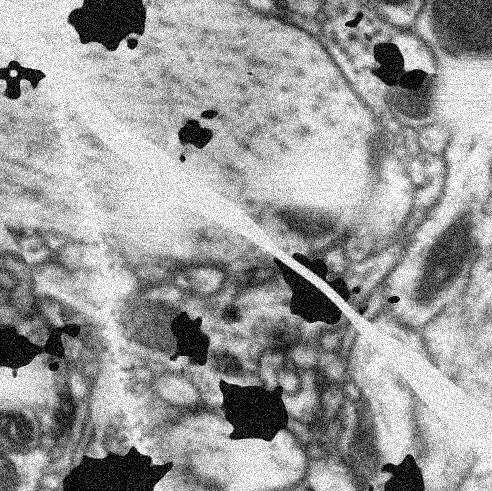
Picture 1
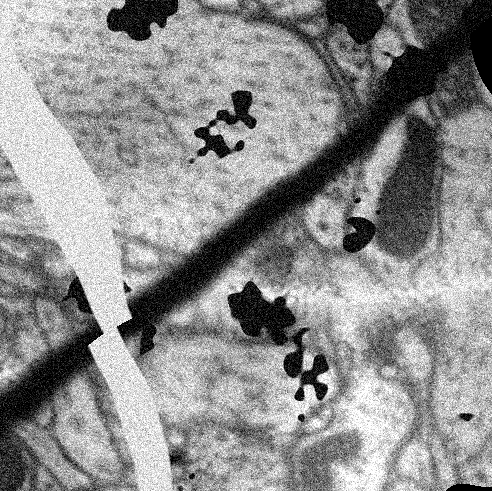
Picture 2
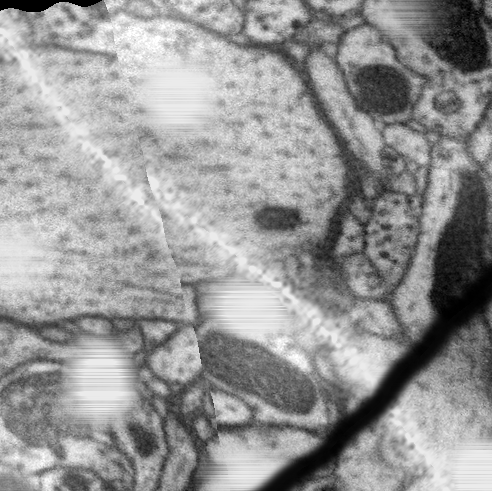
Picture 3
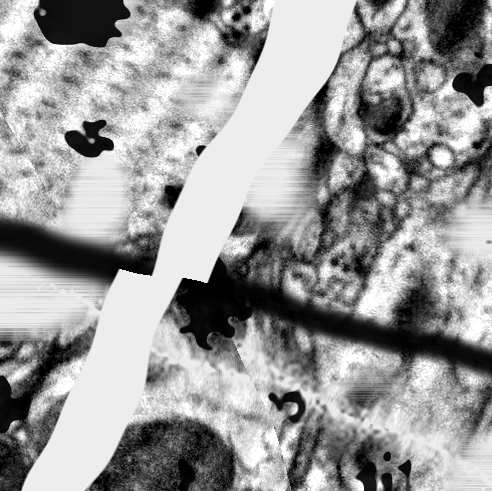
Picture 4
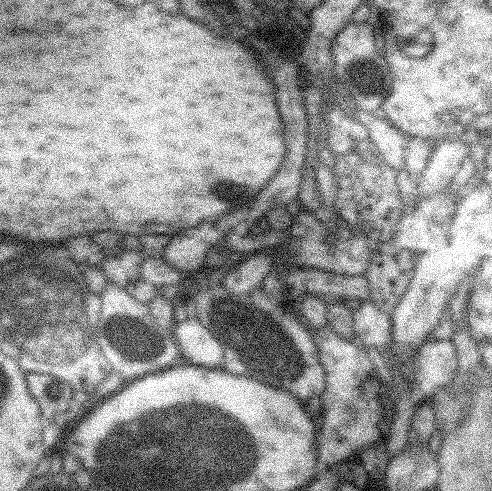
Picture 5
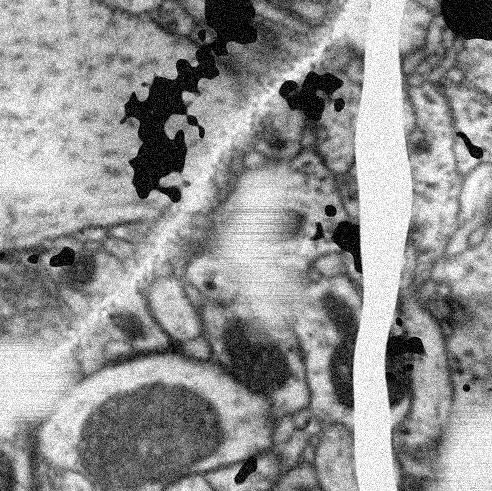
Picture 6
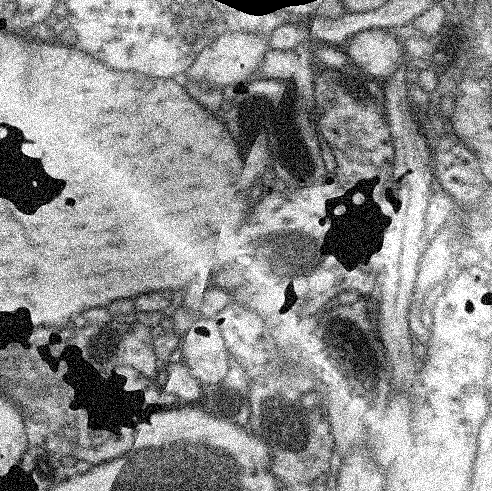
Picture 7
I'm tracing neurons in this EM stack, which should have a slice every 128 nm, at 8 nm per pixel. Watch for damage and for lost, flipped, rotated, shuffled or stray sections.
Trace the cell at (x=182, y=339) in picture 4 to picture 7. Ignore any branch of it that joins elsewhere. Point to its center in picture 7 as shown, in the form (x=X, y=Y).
(x=203, y=347)

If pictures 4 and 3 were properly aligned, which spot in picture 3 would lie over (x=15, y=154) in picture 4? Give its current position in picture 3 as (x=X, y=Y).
(x=82, y=243)

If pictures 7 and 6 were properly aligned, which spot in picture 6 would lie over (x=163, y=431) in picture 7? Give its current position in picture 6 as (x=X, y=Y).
(x=132, y=384)

